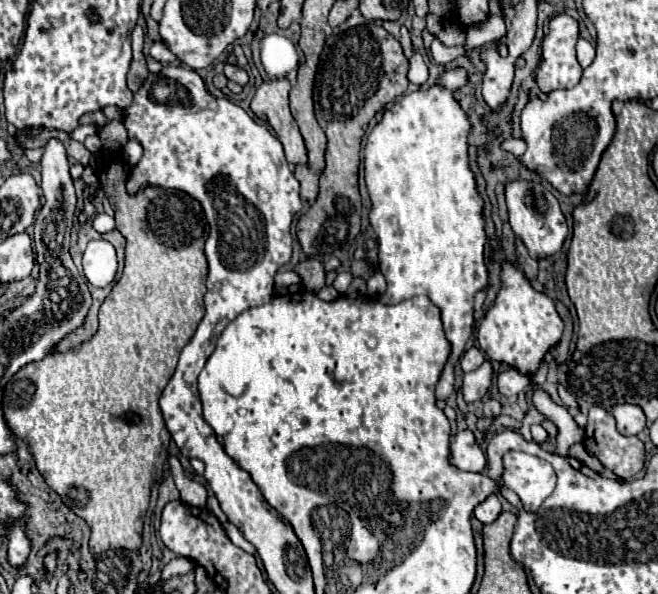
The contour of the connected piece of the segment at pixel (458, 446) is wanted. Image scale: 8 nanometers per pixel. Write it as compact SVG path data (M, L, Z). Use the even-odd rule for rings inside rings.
M463 429L451 443L451 459L463 471L481 471L485 465L485 453L479 447L471 429Z

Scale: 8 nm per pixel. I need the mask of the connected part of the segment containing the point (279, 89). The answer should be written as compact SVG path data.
M285 77L261 83L251 101L251 111L273 127L273 131L277 133L277 139L285 149L287 161L293 165L299 165L299 163L303 165L307 163L307 153L305 153L299 127L293 115L289 113L289 103L287 103L289 89L291 85Z

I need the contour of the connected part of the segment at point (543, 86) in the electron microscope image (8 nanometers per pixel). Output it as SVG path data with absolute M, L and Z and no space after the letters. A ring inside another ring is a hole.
M565 13L549 19L549 33L545 35L545 39L541 43L541 61L535 71L535 81L537 81L539 91L549 93L555 89L571 89L579 83L581 71L583 71L581 65L577 63L577 55L575 55L575 45L577 45L579 37L581 37L581 31L579 31L577 19L573 19Z

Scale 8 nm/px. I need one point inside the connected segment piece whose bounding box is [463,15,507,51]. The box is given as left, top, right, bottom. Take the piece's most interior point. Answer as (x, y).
(493, 28)

